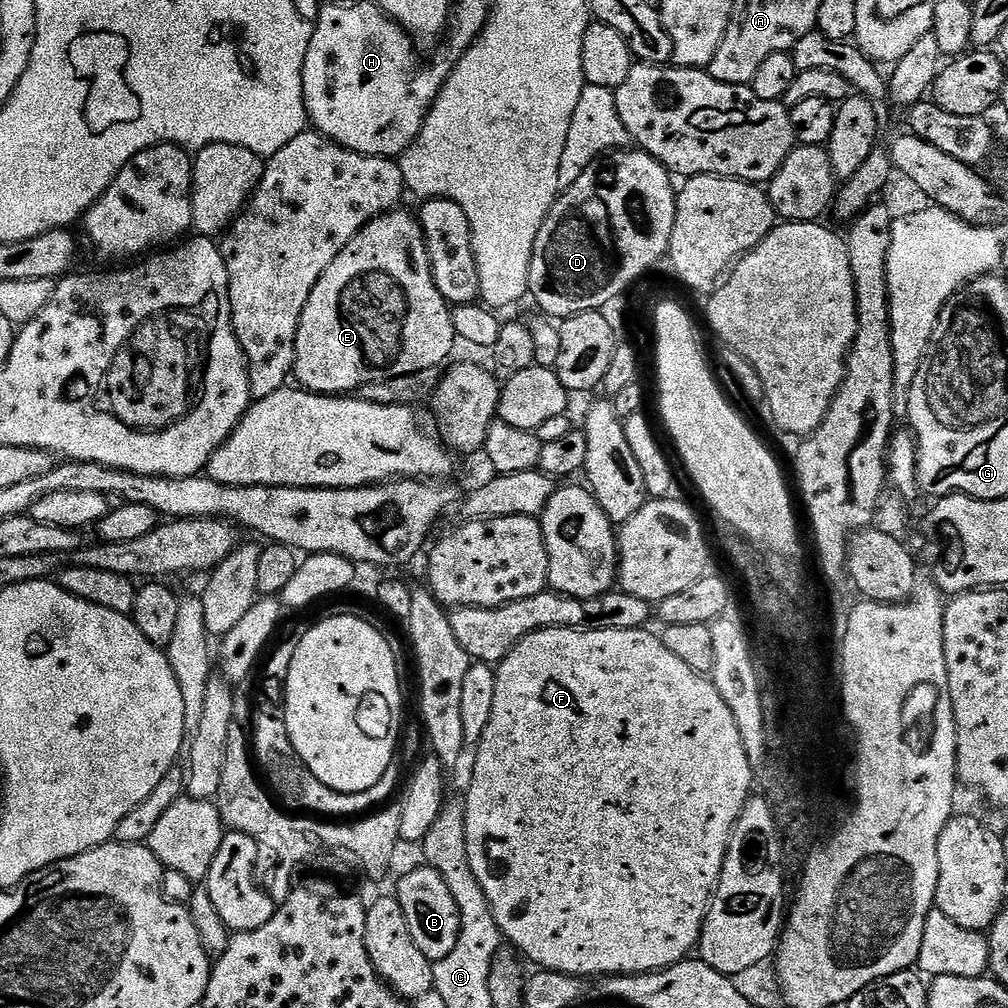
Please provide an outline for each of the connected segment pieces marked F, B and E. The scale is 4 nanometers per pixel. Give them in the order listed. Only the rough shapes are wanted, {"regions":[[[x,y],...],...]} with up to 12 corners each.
{"regions":[[[644,628],[495,665],[463,801],[500,935],[689,959],[754,766]],[[410,869],[394,895],[418,950],[454,950],[460,915],[442,874]],[[413,213],[326,266],[296,339],[301,389],[441,367],[457,336]]]}

